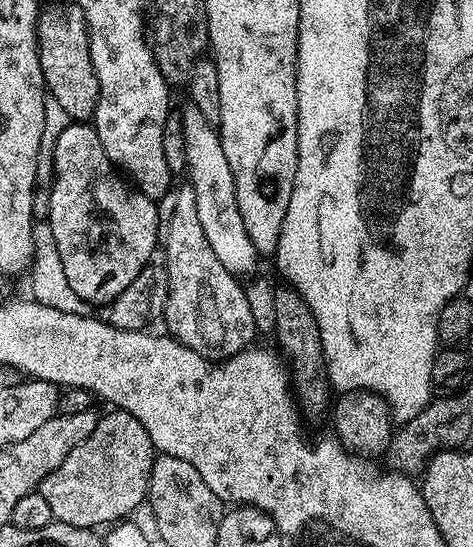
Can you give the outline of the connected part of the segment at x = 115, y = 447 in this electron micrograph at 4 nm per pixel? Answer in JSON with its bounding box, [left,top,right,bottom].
[38,411,154,531]

